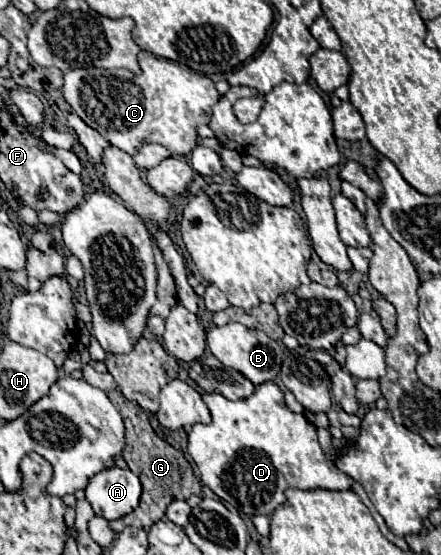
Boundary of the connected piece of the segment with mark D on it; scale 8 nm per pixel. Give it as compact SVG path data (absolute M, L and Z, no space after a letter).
M264 382L262 386L256 388L256 392L250 398L238 400L238 402L232 402L232 400L228 400L216 392L214 394L202 394L202 400L212 414L212 424L208 424L208 426L194 424L190 428L188 452L200 470L202 482L218 498L222 498L224 502L234 506L238 512L242 512L246 516L254 516L254 514L270 516L278 506L288 504L286 494L284 494L286 488L292 486L288 482L288 476L292 480L300 478L298 486L304 486L304 488L316 488L316 478L318 478L322 490L348 490L352 486L350 476L340 472L330 460L326 464L324 452L318 444L316 428L306 420L304 414L294 414L286 408L284 394L276 382Z

